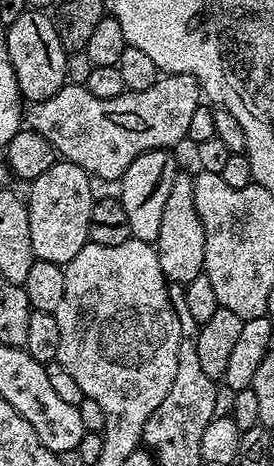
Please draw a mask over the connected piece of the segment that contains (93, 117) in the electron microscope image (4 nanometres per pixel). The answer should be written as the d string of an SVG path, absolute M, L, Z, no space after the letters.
M168 73L159 76L158 82L148 91L121 93L116 99L96 99L86 90L85 85L68 83L56 95L43 101L33 102L28 109L28 125L48 143L52 143L55 154L59 158L79 165L91 177L99 177L115 183L121 182L124 171L144 151L153 149L173 150L174 145L188 138L188 126L192 123L192 115L196 115L199 105L203 104L204 90L198 80L187 73Z

